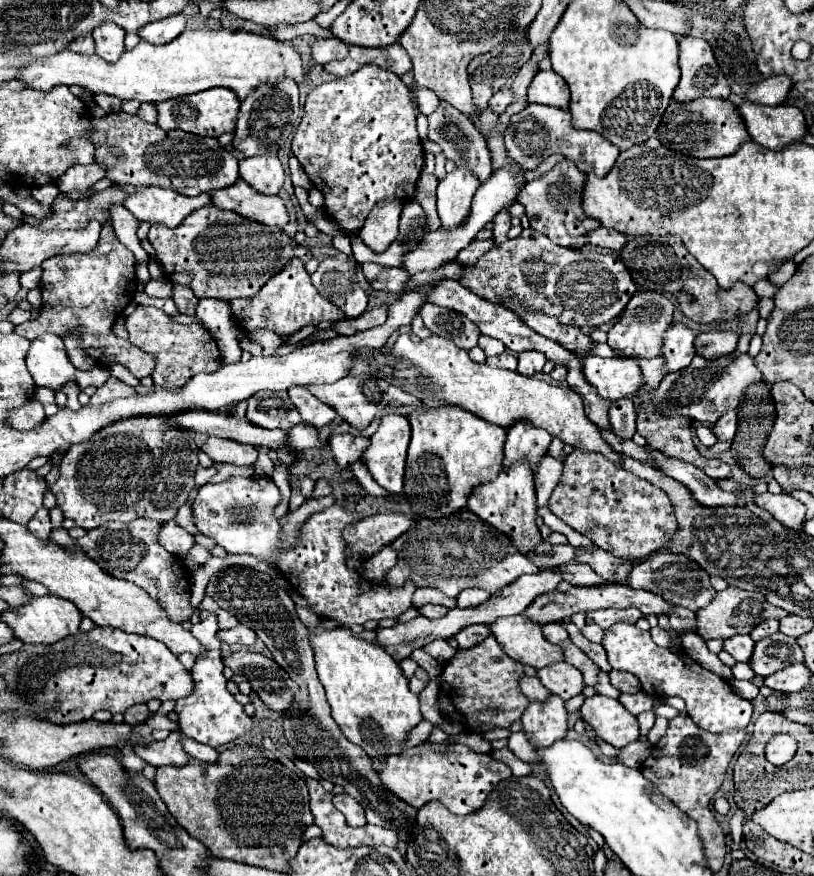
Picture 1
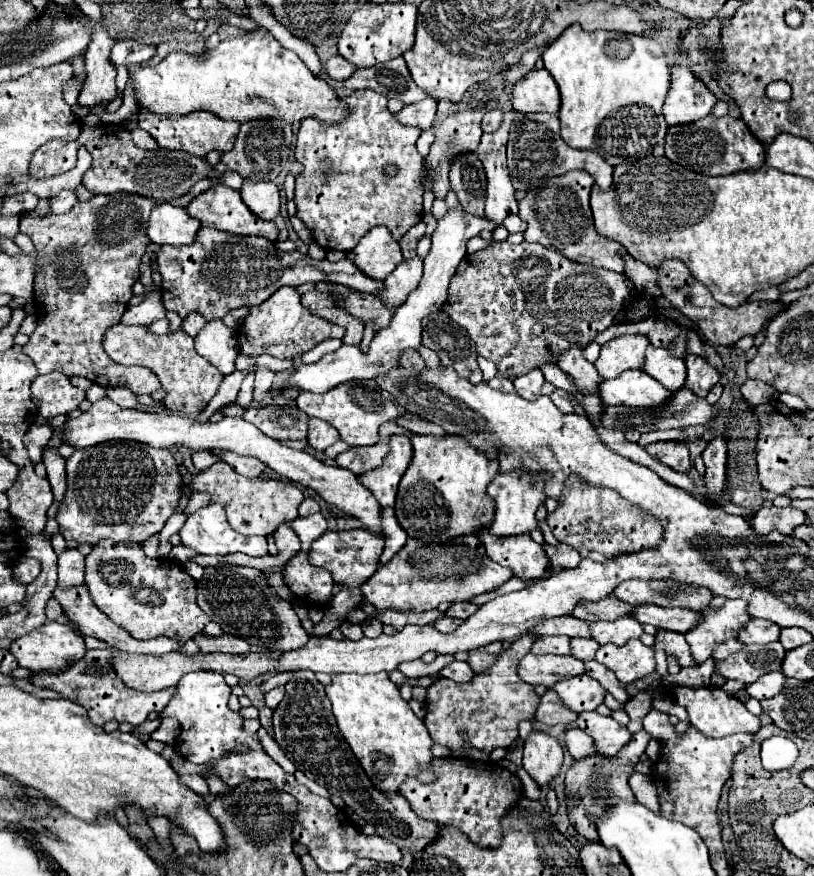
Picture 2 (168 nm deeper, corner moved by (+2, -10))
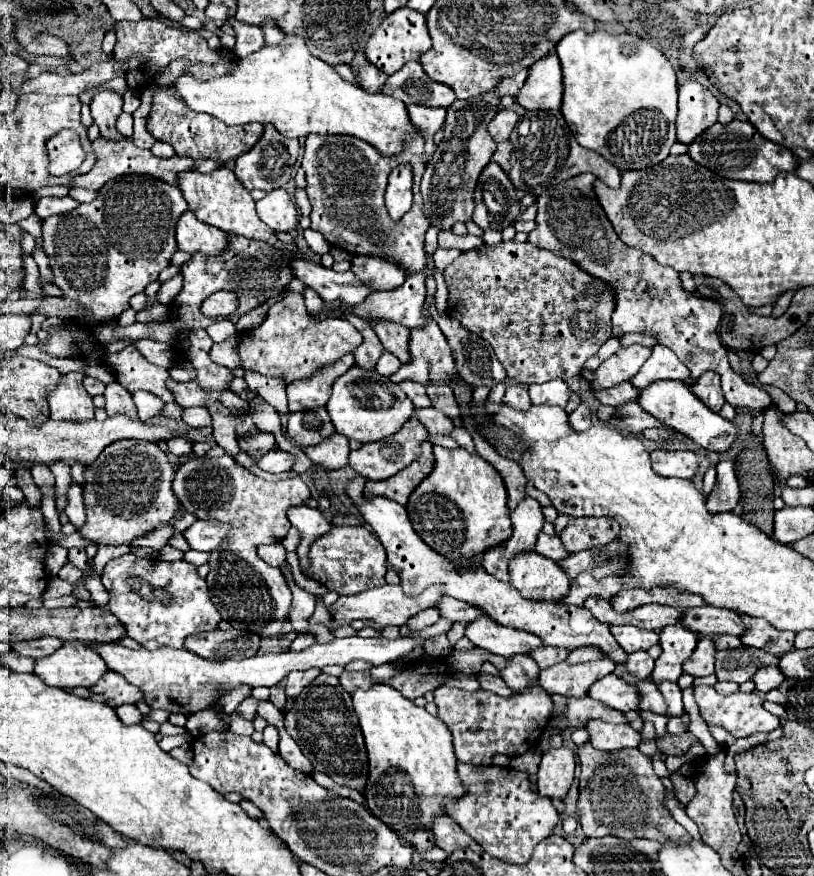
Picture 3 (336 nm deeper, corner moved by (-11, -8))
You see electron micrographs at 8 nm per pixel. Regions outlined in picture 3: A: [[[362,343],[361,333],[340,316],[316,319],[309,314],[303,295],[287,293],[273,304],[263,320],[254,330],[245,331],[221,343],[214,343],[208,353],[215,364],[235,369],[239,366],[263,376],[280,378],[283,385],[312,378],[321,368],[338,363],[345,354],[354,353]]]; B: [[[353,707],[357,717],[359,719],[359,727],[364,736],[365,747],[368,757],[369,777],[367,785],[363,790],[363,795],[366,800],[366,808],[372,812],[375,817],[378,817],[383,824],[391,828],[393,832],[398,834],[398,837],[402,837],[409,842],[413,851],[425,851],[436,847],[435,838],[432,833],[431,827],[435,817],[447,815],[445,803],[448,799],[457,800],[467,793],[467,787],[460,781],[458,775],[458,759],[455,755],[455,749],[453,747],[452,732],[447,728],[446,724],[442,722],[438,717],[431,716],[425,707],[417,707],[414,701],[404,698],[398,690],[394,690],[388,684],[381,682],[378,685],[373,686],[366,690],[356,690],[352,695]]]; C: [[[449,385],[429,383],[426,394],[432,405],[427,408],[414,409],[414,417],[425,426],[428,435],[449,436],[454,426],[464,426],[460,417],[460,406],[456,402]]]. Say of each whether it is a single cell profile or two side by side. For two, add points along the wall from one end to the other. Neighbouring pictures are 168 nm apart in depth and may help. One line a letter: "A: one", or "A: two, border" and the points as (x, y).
A: two, border (239, 335), (237, 337), (237, 352), (240, 365)
B: one
C: two, border (431, 405), (446, 415), (454, 425)

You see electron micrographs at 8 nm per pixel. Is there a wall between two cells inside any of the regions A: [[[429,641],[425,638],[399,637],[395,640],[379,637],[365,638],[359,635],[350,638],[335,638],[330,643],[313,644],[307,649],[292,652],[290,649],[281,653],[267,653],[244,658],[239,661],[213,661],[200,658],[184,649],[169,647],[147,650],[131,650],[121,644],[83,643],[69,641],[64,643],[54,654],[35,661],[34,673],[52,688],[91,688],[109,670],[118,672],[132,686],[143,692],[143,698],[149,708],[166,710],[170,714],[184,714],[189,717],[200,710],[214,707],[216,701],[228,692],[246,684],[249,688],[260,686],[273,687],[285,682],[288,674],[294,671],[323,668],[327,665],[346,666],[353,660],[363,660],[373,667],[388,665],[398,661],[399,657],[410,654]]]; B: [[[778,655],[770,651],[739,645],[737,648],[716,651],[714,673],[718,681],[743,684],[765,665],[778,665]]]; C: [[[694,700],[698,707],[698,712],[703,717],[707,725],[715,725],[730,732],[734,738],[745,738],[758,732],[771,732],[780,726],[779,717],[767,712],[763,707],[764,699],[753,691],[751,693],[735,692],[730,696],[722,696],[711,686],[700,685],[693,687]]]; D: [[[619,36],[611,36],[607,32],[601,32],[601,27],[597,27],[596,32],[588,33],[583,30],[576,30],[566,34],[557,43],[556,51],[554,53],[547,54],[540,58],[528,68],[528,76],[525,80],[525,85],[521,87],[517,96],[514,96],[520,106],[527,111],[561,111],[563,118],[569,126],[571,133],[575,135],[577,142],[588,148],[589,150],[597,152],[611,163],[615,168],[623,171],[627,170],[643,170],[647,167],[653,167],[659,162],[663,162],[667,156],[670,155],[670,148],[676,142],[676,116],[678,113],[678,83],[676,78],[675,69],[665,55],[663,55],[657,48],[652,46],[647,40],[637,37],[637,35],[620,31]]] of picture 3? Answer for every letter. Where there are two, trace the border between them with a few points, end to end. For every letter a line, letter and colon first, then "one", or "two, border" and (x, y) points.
A: two, border (89, 644), (100, 657), (110, 669)
B: one
C: one
D: two, border (555, 51), (560, 63), (562, 77), (560, 110)

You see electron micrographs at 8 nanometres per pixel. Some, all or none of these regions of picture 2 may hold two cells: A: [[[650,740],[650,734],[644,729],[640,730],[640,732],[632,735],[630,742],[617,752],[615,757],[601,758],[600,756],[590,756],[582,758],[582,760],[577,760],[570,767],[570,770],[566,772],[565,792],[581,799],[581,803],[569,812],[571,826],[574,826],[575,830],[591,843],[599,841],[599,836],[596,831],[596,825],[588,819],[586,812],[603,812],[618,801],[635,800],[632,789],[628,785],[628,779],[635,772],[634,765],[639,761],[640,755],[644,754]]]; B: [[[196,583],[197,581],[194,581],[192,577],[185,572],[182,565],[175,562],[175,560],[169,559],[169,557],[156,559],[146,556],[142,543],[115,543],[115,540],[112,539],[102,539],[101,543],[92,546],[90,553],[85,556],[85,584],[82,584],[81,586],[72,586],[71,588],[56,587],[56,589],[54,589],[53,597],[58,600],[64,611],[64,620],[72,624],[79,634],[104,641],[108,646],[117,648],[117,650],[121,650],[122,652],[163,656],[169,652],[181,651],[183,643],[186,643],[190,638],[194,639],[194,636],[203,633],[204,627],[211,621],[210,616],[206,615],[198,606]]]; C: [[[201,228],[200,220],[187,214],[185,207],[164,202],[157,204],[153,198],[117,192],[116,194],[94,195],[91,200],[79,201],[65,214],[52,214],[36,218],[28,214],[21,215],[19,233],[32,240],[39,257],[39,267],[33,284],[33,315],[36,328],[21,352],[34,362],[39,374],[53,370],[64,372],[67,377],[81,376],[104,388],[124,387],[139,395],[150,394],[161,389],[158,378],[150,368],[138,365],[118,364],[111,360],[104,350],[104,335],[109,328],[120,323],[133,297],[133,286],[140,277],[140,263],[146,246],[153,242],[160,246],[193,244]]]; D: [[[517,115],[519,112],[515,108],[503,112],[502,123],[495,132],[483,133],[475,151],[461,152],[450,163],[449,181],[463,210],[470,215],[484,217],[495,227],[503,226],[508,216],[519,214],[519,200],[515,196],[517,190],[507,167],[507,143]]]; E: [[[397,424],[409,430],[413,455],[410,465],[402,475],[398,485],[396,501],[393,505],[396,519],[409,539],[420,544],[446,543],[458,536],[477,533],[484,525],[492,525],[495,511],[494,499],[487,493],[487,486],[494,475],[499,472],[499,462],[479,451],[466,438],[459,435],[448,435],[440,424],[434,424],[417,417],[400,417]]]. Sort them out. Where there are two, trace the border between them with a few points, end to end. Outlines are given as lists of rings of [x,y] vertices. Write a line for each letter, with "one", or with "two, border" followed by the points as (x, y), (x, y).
A: one
B: two, border (85, 582), (91, 599), (133, 637), (147, 639), (166, 635), (182, 643)
C: two, border (156, 203), (151, 208), (144, 227), (145, 235), (151, 241)
D: two, border (475, 151), (474, 153), (481, 161), (486, 177), (484, 216)
E: two, border (411, 433), (438, 436), (446, 433)

